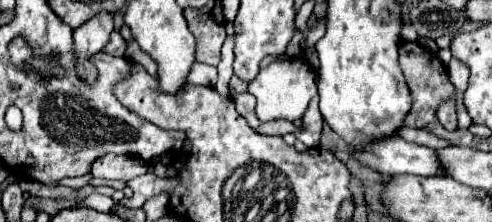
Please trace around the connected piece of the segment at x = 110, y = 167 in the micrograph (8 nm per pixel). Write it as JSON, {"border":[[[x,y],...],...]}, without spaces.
{"border":[[[104,155],[94,161],[92,173],[96,177],[104,179],[120,179],[120,181],[130,181],[138,175],[144,175],[148,171],[148,165],[138,161],[138,157],[130,155]]]}

